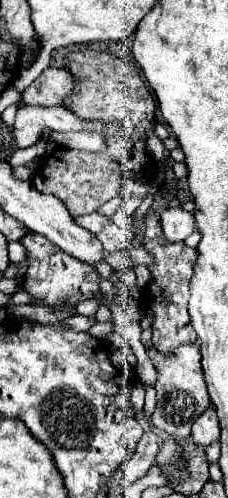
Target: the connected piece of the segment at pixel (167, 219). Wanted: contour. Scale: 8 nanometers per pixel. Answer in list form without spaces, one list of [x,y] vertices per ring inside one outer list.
[[[166,209],[160,217],[160,223],[162,223],[162,231],[164,231],[164,237],[170,241],[170,243],[180,243],[184,241],[194,229],[194,215],[184,211],[184,209]]]

